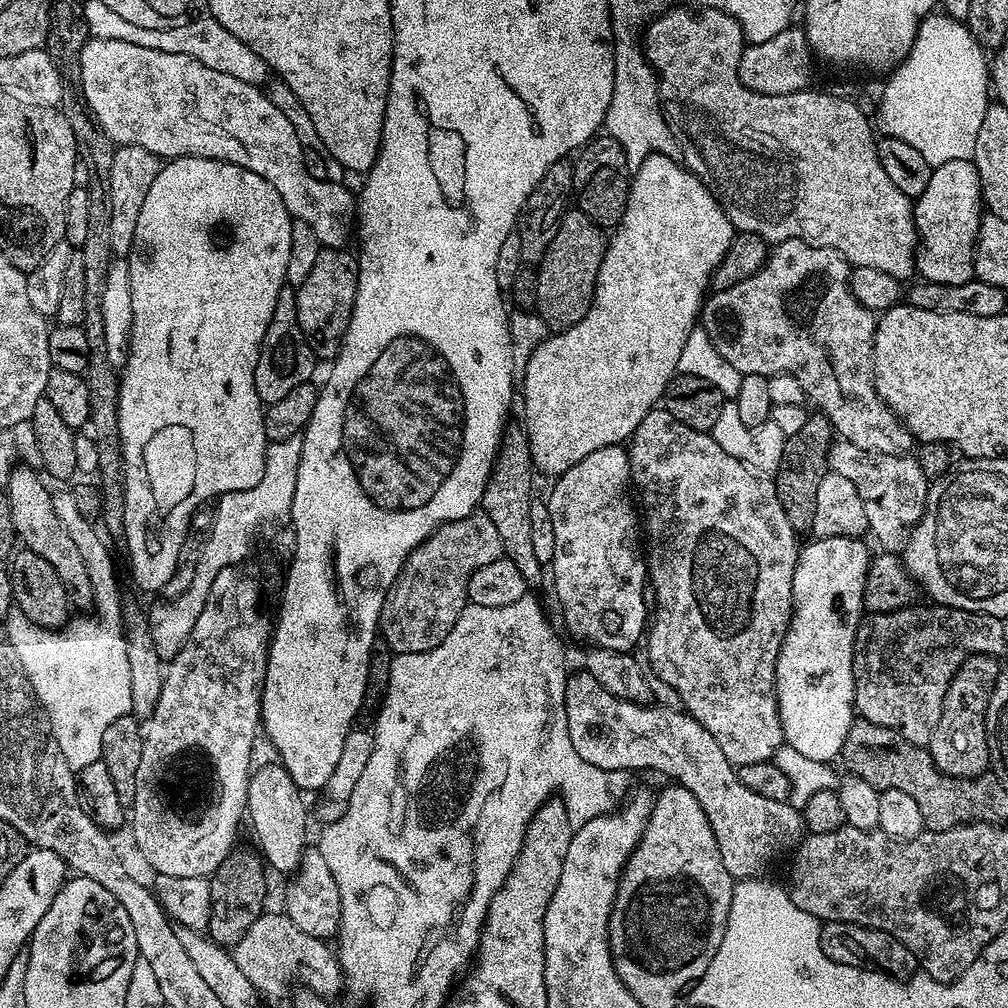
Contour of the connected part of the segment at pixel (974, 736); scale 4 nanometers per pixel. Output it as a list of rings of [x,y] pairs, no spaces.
[[[983,654],[968,656],[966,662],[958,666],[946,690],[938,726],[934,734],[930,734],[930,742],[926,746],[934,766],[938,766],[942,774],[954,778],[970,778],[985,775],[989,771],[984,715],[990,702],[990,694],[994,690],[994,682],[998,682],[1001,667],[1001,661],[997,657]]]

